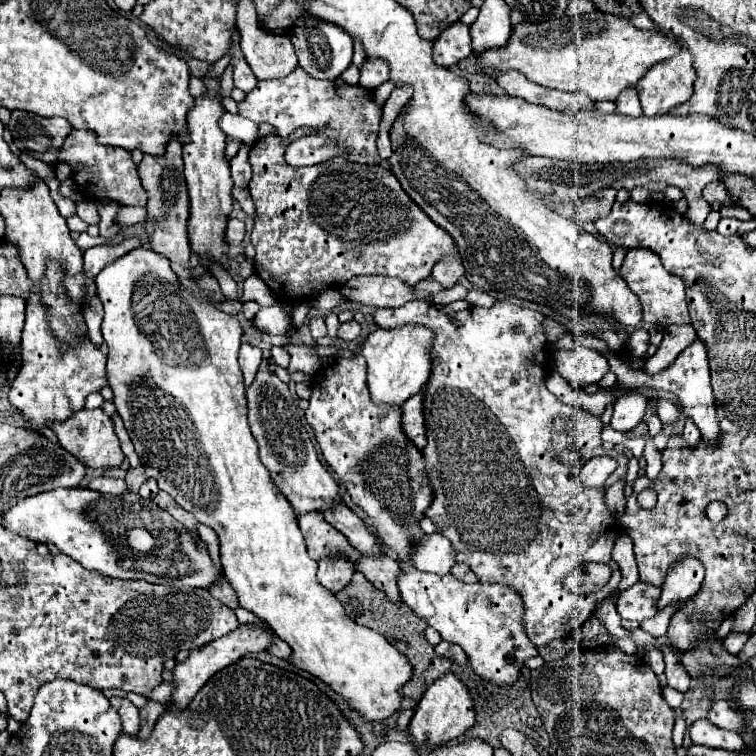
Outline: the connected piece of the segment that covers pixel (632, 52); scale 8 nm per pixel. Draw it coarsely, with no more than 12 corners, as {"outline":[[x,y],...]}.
{"outline":[[594,10],[520,24],[460,68],[616,100],[682,46]]}

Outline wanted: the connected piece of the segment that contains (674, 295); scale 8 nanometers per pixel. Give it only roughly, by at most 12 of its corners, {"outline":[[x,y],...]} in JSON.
{"outline":[[648,248],[620,274],[654,328],[688,324],[684,282]]}

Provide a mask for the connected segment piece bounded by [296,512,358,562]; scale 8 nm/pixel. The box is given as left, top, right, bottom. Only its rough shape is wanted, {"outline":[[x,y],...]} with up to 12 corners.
{"outline":[[298,512],[296,522],[310,558],[342,554],[354,562],[348,544],[320,512]]}

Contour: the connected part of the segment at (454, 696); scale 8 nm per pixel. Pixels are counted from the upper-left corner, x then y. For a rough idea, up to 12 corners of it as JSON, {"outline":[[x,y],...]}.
{"outline":[[454,672],[426,690],[408,728],[434,748],[474,724],[470,690]]}

